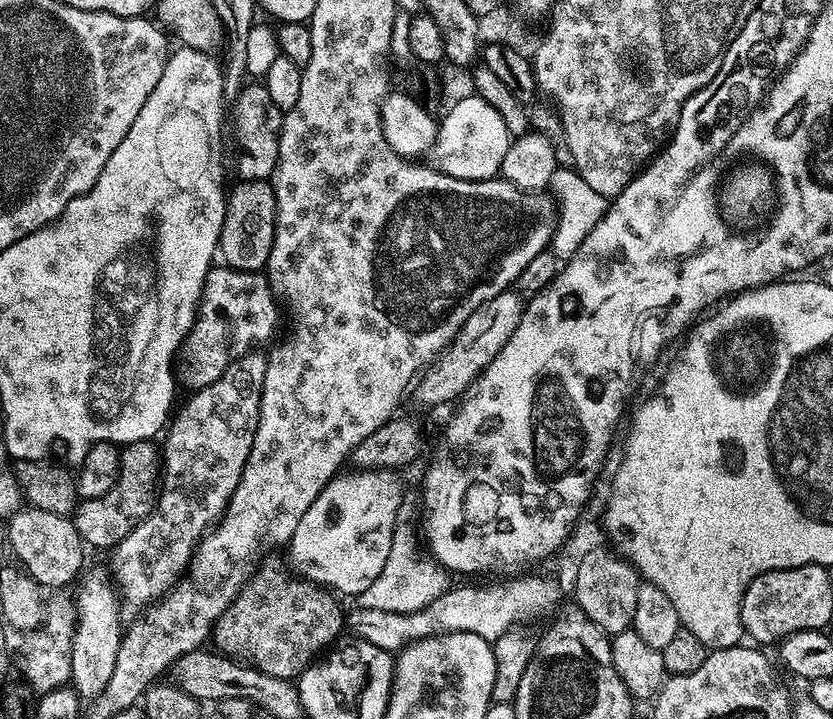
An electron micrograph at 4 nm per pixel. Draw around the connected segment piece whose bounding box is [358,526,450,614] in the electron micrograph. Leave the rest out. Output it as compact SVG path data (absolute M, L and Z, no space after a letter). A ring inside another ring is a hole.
M404 526L397 527L390 546L390 558L386 558L386 566L382 566L382 574L378 574L378 578L374 578L370 586L366 586L366 590L360 592L359 607L406 614L430 606L434 598L442 598L442 594L450 587L448 581L450 572L444 564L429 559L420 560L419 554L416 553L415 534Z

